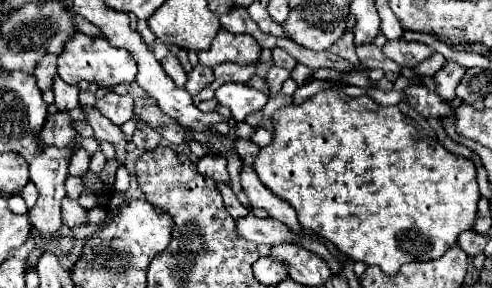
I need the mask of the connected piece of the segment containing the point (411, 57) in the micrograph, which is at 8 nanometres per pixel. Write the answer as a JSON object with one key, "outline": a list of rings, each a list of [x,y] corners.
{"outline":[[[405,39],[387,41],[381,51],[389,59],[393,59],[397,65],[407,65],[407,67],[413,67],[435,53],[435,49],[425,45],[425,43],[407,43]]]}

